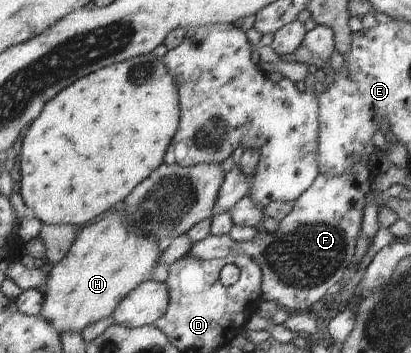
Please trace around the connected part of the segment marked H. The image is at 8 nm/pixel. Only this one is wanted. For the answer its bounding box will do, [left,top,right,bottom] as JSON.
[39,209,161,335]

